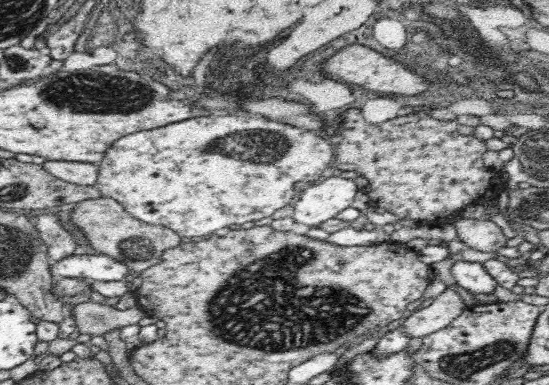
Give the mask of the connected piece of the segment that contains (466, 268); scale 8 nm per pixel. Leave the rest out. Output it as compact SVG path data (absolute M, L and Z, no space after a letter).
M458 261L452 266L452 275L456 283L473 296L494 294L498 281L495 281L478 262Z

